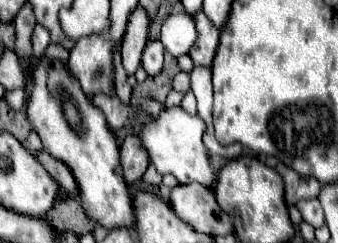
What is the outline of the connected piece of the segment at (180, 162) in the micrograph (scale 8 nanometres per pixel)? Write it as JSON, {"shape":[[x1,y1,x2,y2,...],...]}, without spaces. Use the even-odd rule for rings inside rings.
{"shape":[[163,107,157,117,149,117,141,125,139,139,145,151,149,153,149,161,159,169,161,175,173,175,181,185,201,183,211,187,215,181,215,171,209,165,209,155,203,145,205,123,197,115,185,113,181,107]]}

